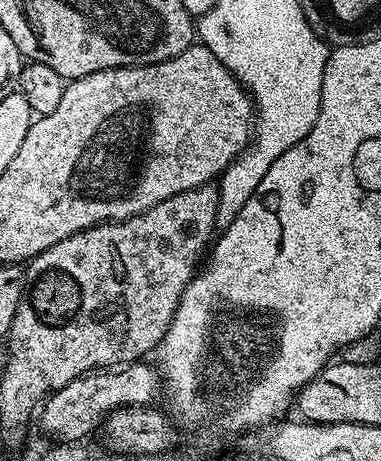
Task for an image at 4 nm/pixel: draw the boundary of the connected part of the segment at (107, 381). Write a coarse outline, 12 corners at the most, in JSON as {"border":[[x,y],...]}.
{"border":[[145,361],[95,370],[47,397],[42,430],[78,444],[121,406],[149,406]]}

